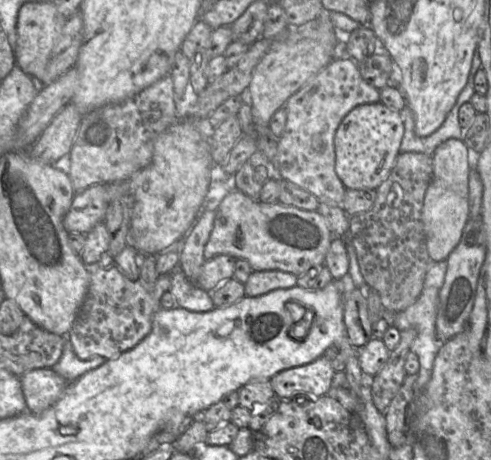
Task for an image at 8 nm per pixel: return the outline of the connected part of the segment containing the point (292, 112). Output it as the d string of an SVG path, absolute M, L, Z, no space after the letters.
M347 56L333 59L326 67L313 76L298 91L289 97L285 106L287 120L278 140L276 166L282 179L312 193L320 202L342 207L346 188L335 172L335 132L344 118L354 107L380 101L380 91L369 85L361 76L358 65Z

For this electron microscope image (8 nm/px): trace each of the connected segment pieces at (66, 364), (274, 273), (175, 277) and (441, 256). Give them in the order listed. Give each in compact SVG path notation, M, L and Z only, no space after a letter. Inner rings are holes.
M64 336L63 352L58 362L51 368L68 382L74 381L84 373L93 370L107 361L103 356L96 355L87 360L78 358L73 350L69 336Z
M280 270L253 271L244 284L245 296L258 297L276 289L288 289L297 285L294 274Z
M177 268L169 274L171 274L170 292L179 307L192 312L208 312L215 307L211 293L191 283L180 269Z
M455 138L440 144L431 156L433 176L424 197L422 222L429 257L439 262L446 260L458 245L469 218L469 173L474 167L474 158L465 142Z

